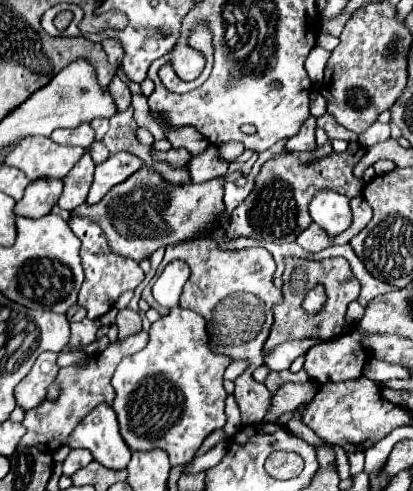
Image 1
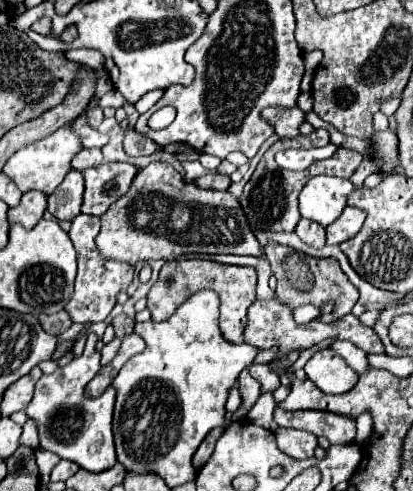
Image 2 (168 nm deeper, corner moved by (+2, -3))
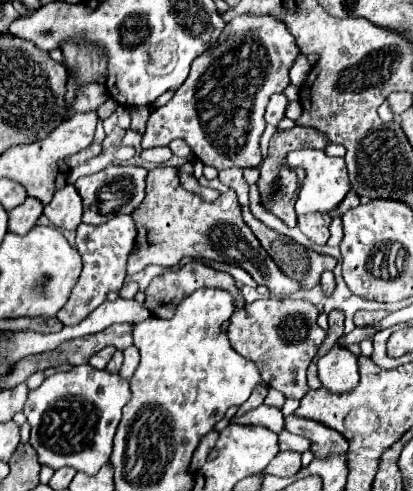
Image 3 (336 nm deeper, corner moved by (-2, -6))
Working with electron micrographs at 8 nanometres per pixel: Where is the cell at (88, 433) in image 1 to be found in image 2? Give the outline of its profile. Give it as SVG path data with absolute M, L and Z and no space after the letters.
M88 335L86 349L80 357L68 365L58 367L50 375L42 375L36 383L34 399L24 409L38 427L40 447L56 453L60 459L72 461L86 471L104 471L116 463L114 439L112 439L112 409L116 389L108 387L100 397L86 397L84 387L100 371L100 353L96 347L96 335Z

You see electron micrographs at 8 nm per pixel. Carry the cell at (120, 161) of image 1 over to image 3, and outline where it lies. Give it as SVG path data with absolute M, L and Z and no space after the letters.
M110 164L98 174L92 176L82 176L76 180L76 188L84 200L84 216L82 222L88 224L104 224L110 220L114 214L130 214L140 200L144 200L144 178L146 170L138 166L120 166L120 164Z

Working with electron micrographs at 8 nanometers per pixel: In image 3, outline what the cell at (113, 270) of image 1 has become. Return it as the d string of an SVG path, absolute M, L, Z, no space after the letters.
M116 216L110 222L100 224L100 226L92 226L92 224L84 224L84 222L78 226L78 230L76 230L76 248L82 254L84 268L82 268L78 284L72 290L70 300L56 314L56 318L62 324L72 326L72 324L82 322L100 304L104 304L108 300L108 292L120 290L124 286L126 258L134 248L134 238L136 238L136 228L134 228L130 216Z

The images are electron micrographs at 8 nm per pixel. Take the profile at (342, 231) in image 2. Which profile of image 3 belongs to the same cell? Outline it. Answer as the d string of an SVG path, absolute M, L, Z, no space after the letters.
M334 216L332 218L332 224L330 224L330 240L328 240L328 246L340 246L342 236L344 236L342 218L340 216Z

